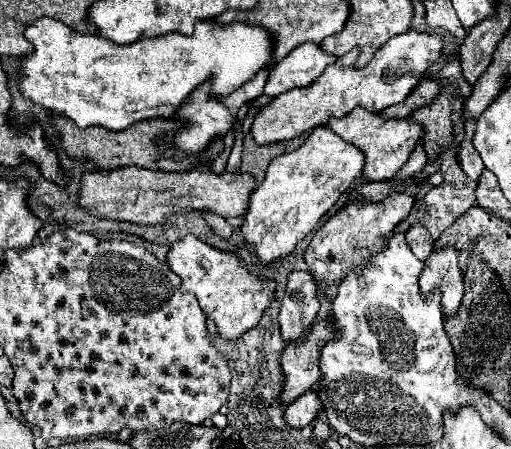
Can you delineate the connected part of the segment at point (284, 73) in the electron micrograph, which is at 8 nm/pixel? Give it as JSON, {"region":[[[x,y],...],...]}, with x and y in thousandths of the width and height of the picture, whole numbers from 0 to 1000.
{"region":[[[597,94],[569,111],[542,147],[526,160],[526,178],[519,187],[523,214],[546,214],[569,196],[613,187],[628,160],[652,143],[659,129],[632,116],[620,98]]]}

